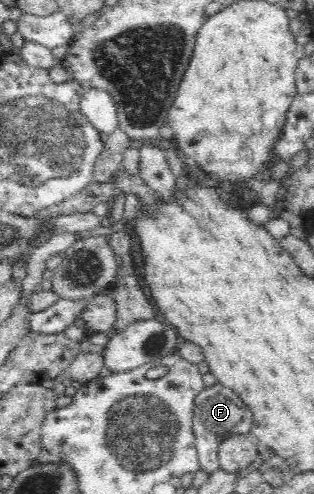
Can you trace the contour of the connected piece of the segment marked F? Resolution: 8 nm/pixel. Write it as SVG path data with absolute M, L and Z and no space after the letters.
M217 382L212 386L203 388L194 401L194 434L196 437L196 448L200 459L200 468L213 475L219 471L218 447L229 435L245 435L250 433L253 423L253 412L245 405L245 402L237 396L233 390Z

